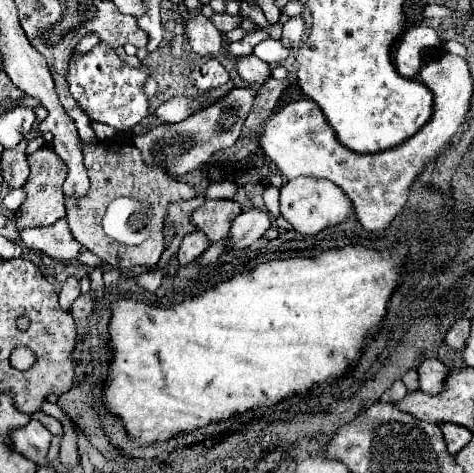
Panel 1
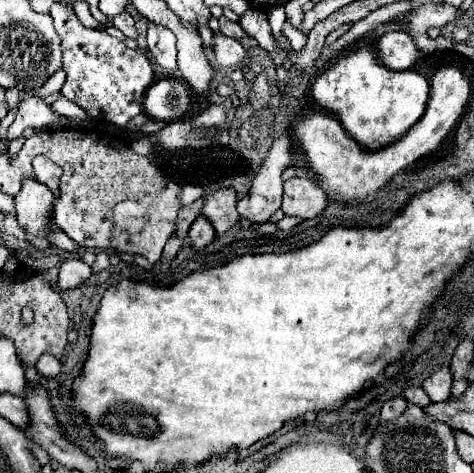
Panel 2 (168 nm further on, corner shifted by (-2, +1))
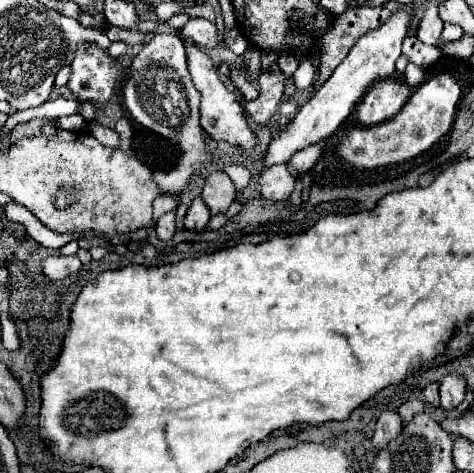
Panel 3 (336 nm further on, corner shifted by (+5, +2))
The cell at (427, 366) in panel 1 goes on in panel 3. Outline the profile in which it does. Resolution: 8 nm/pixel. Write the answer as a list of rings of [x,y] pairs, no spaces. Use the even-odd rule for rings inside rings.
[[[431,382],[425,386],[423,390],[425,394],[425,400],[431,404],[431,406],[439,406],[439,384],[437,382]]]

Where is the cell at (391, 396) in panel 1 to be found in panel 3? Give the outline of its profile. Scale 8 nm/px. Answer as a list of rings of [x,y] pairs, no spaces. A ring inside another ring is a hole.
[[[385,410],[379,416],[377,424],[375,424],[375,434],[373,434],[373,446],[375,446],[375,450],[385,446],[389,440],[393,440],[399,434],[401,426],[403,426],[403,420],[401,420],[399,412],[397,410]]]

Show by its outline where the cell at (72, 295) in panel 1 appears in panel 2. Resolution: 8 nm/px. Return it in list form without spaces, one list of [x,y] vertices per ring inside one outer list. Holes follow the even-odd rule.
[[[66,259],[58,271],[58,287],[60,289],[74,289],[80,287],[92,275],[90,265],[80,259]]]

